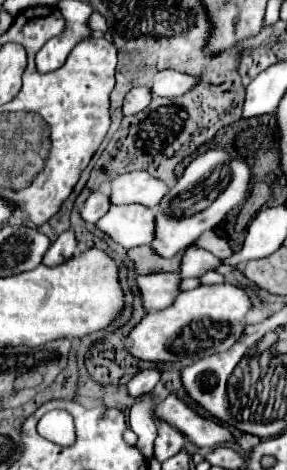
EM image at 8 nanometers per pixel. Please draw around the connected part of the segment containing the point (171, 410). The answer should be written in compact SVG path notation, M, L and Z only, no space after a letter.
M170 393L156 409L156 417L170 421L178 431L182 431L190 443L198 447L218 447L236 441L234 435L214 419L206 419L196 413L182 397Z

